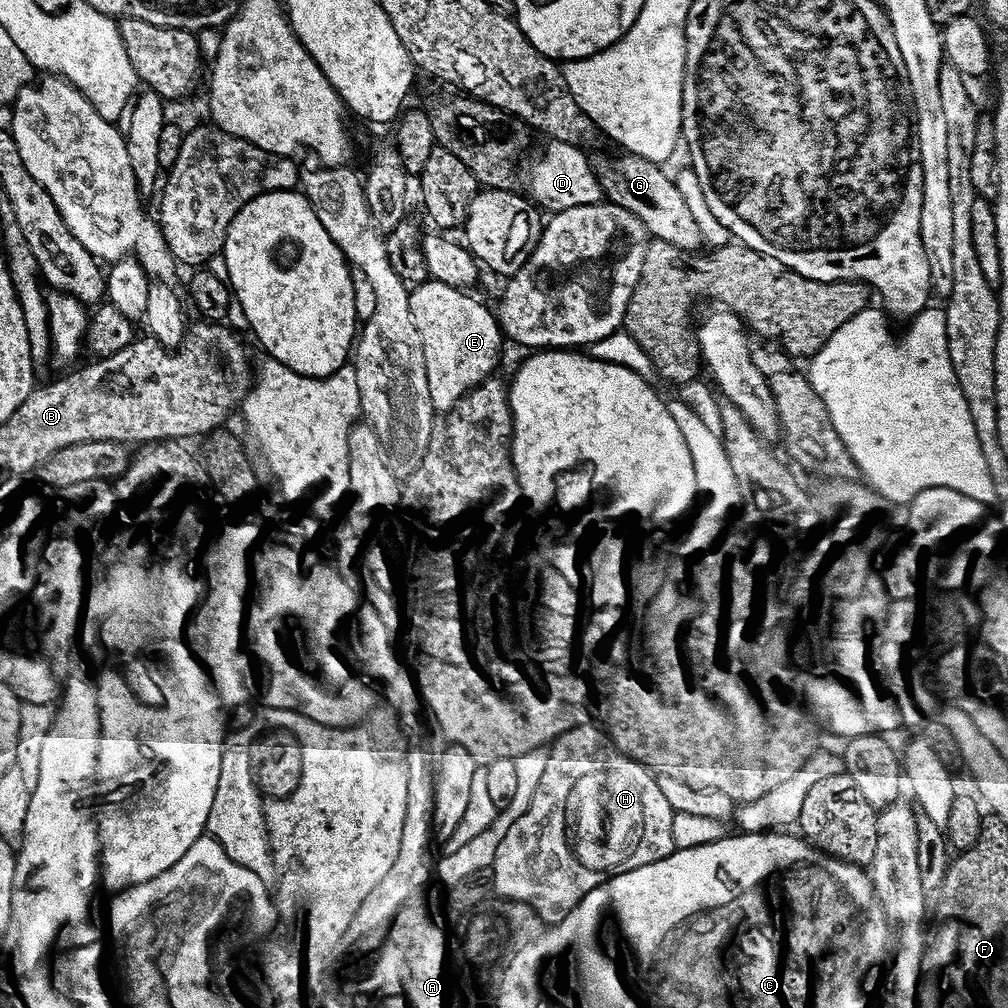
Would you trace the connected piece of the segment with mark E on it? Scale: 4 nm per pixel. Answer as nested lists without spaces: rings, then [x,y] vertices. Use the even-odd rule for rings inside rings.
[[[431,278],[408,294],[426,362],[426,386],[430,386],[430,402],[437,413],[450,411],[470,389],[489,379],[500,360],[502,333],[497,317],[493,309],[468,295],[472,294]]]

